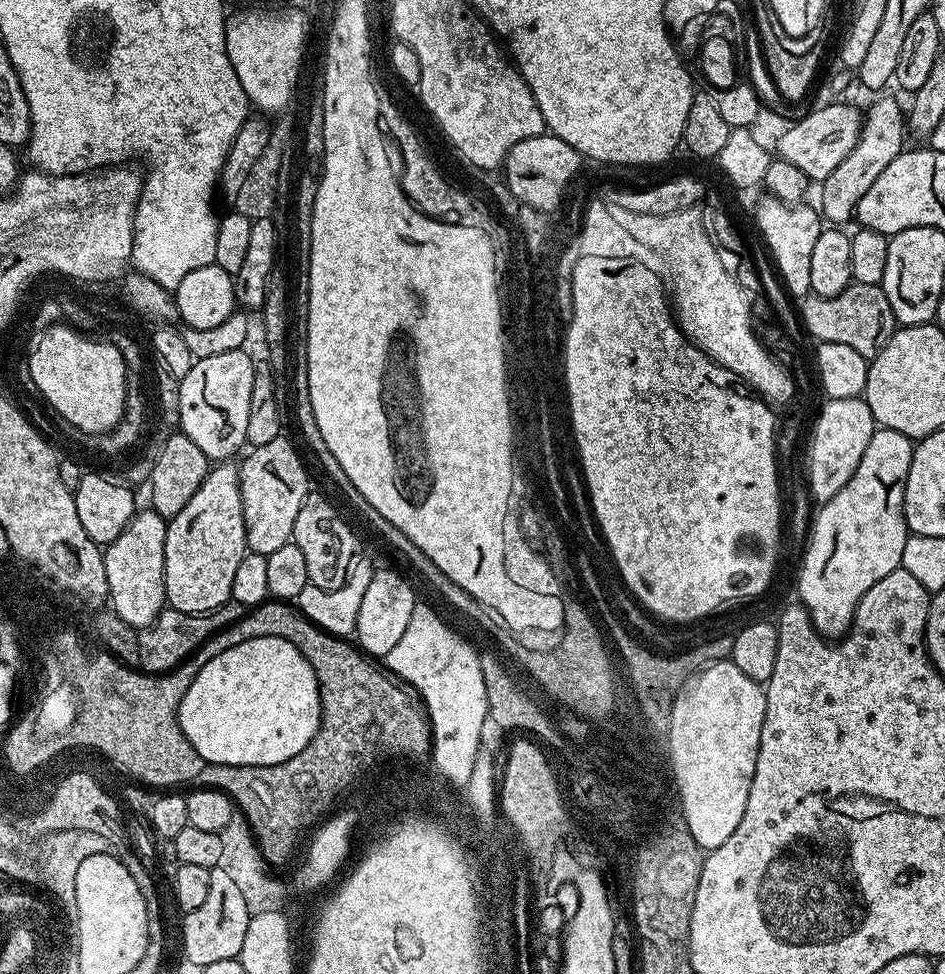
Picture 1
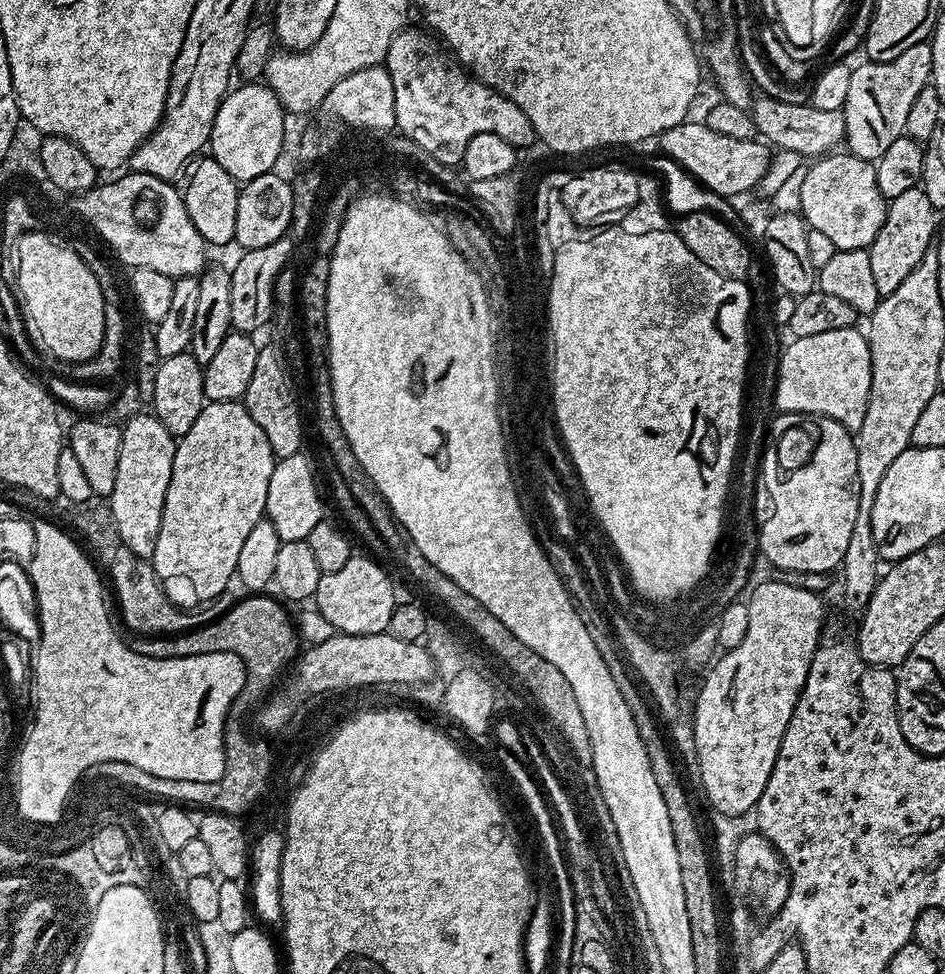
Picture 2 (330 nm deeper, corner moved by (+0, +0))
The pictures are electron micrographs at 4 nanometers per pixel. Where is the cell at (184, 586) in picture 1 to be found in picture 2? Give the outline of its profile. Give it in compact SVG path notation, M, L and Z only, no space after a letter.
M214 400L205 403L202 414L194 418L194 426L186 430L184 436L176 440L176 453L174 454L174 466L170 470L170 486L166 490L166 502L162 506L162 526L158 530L158 546L154 546L154 554L150 563L156 571L156 579L164 588L164 593L180 608L189 610L199 609L199 604L208 604L219 601L223 596L226 586L233 583L236 567L238 566L238 554L242 551L242 545L250 535L250 529L258 526L260 520L265 519L264 507L266 506L266 490L270 490L270 474L274 470L277 457L272 455L270 442L266 442L266 434L262 434L262 426L250 418L247 408L240 400Z

